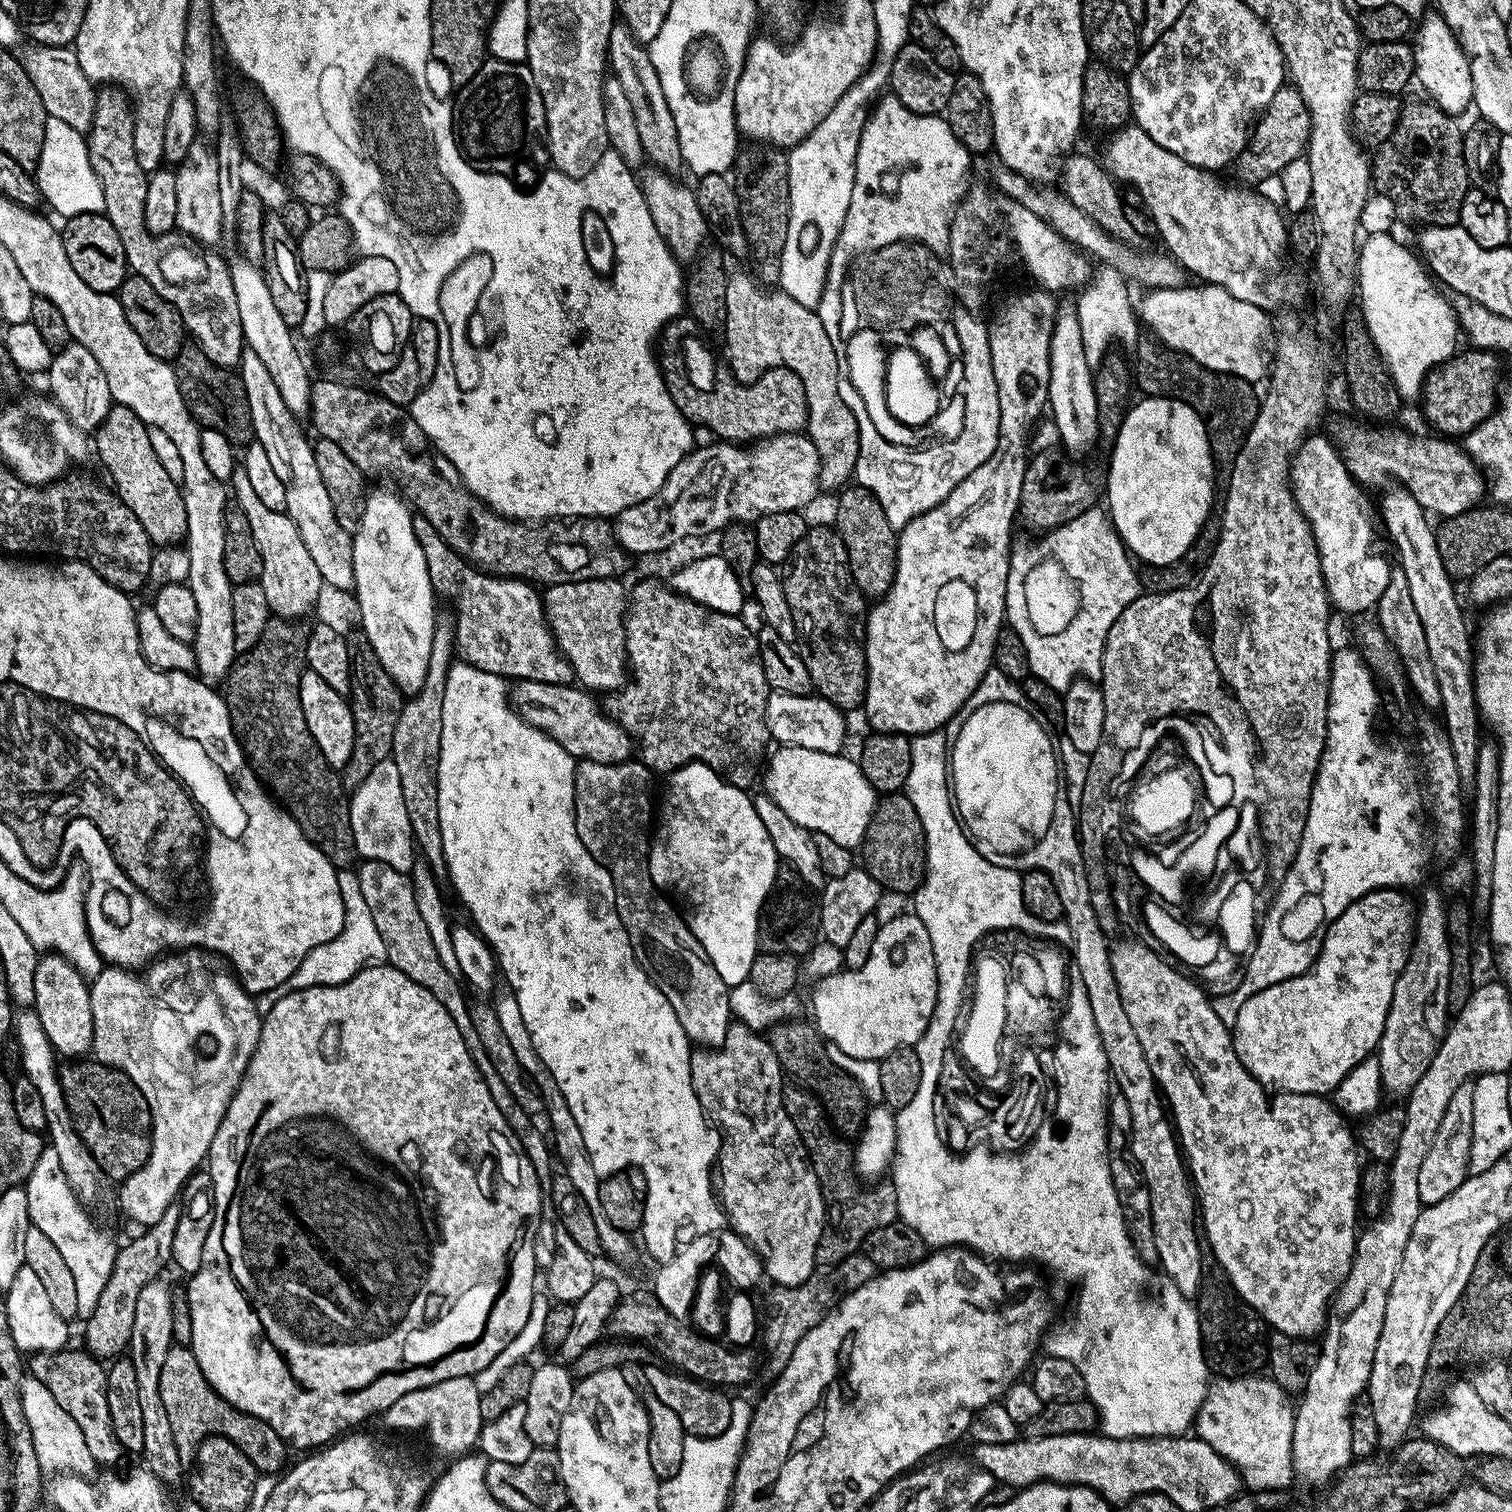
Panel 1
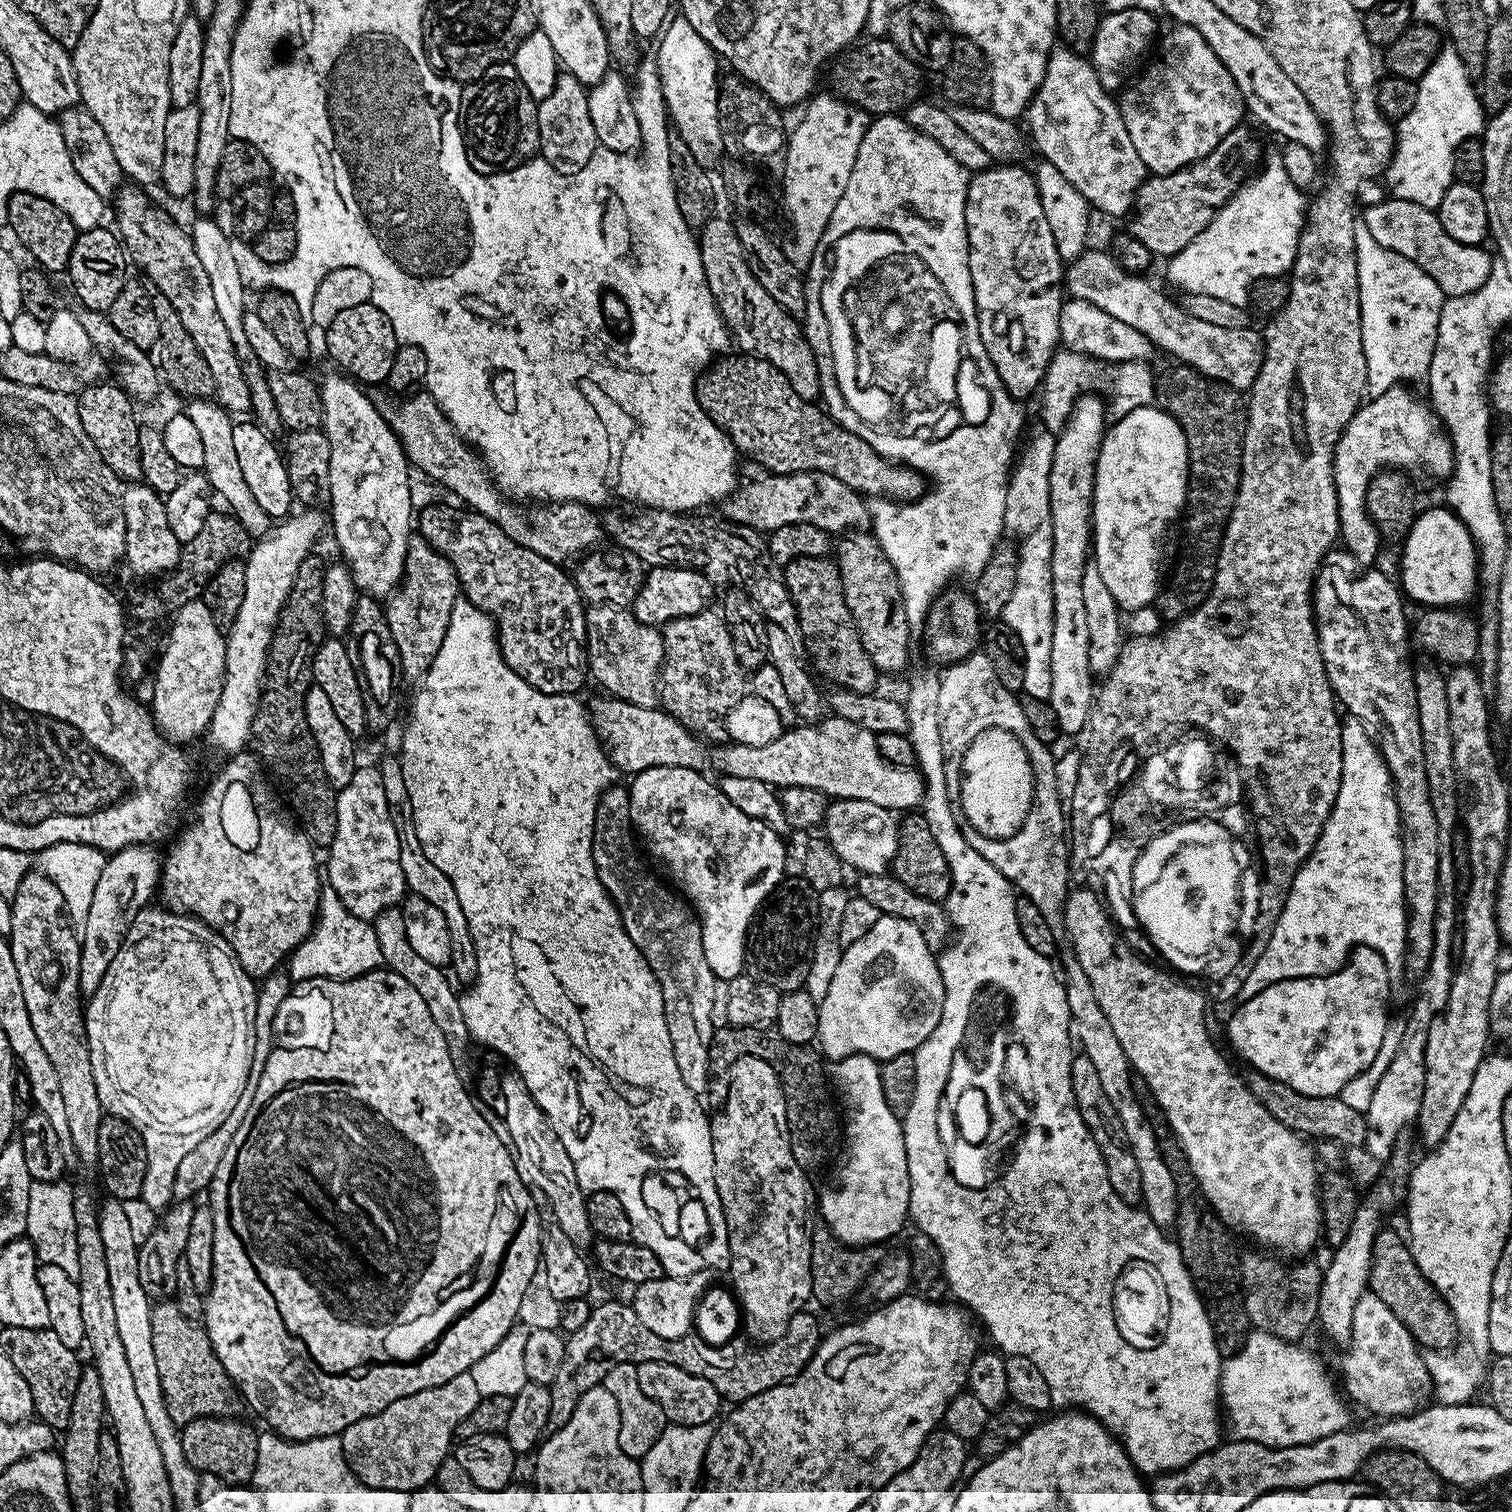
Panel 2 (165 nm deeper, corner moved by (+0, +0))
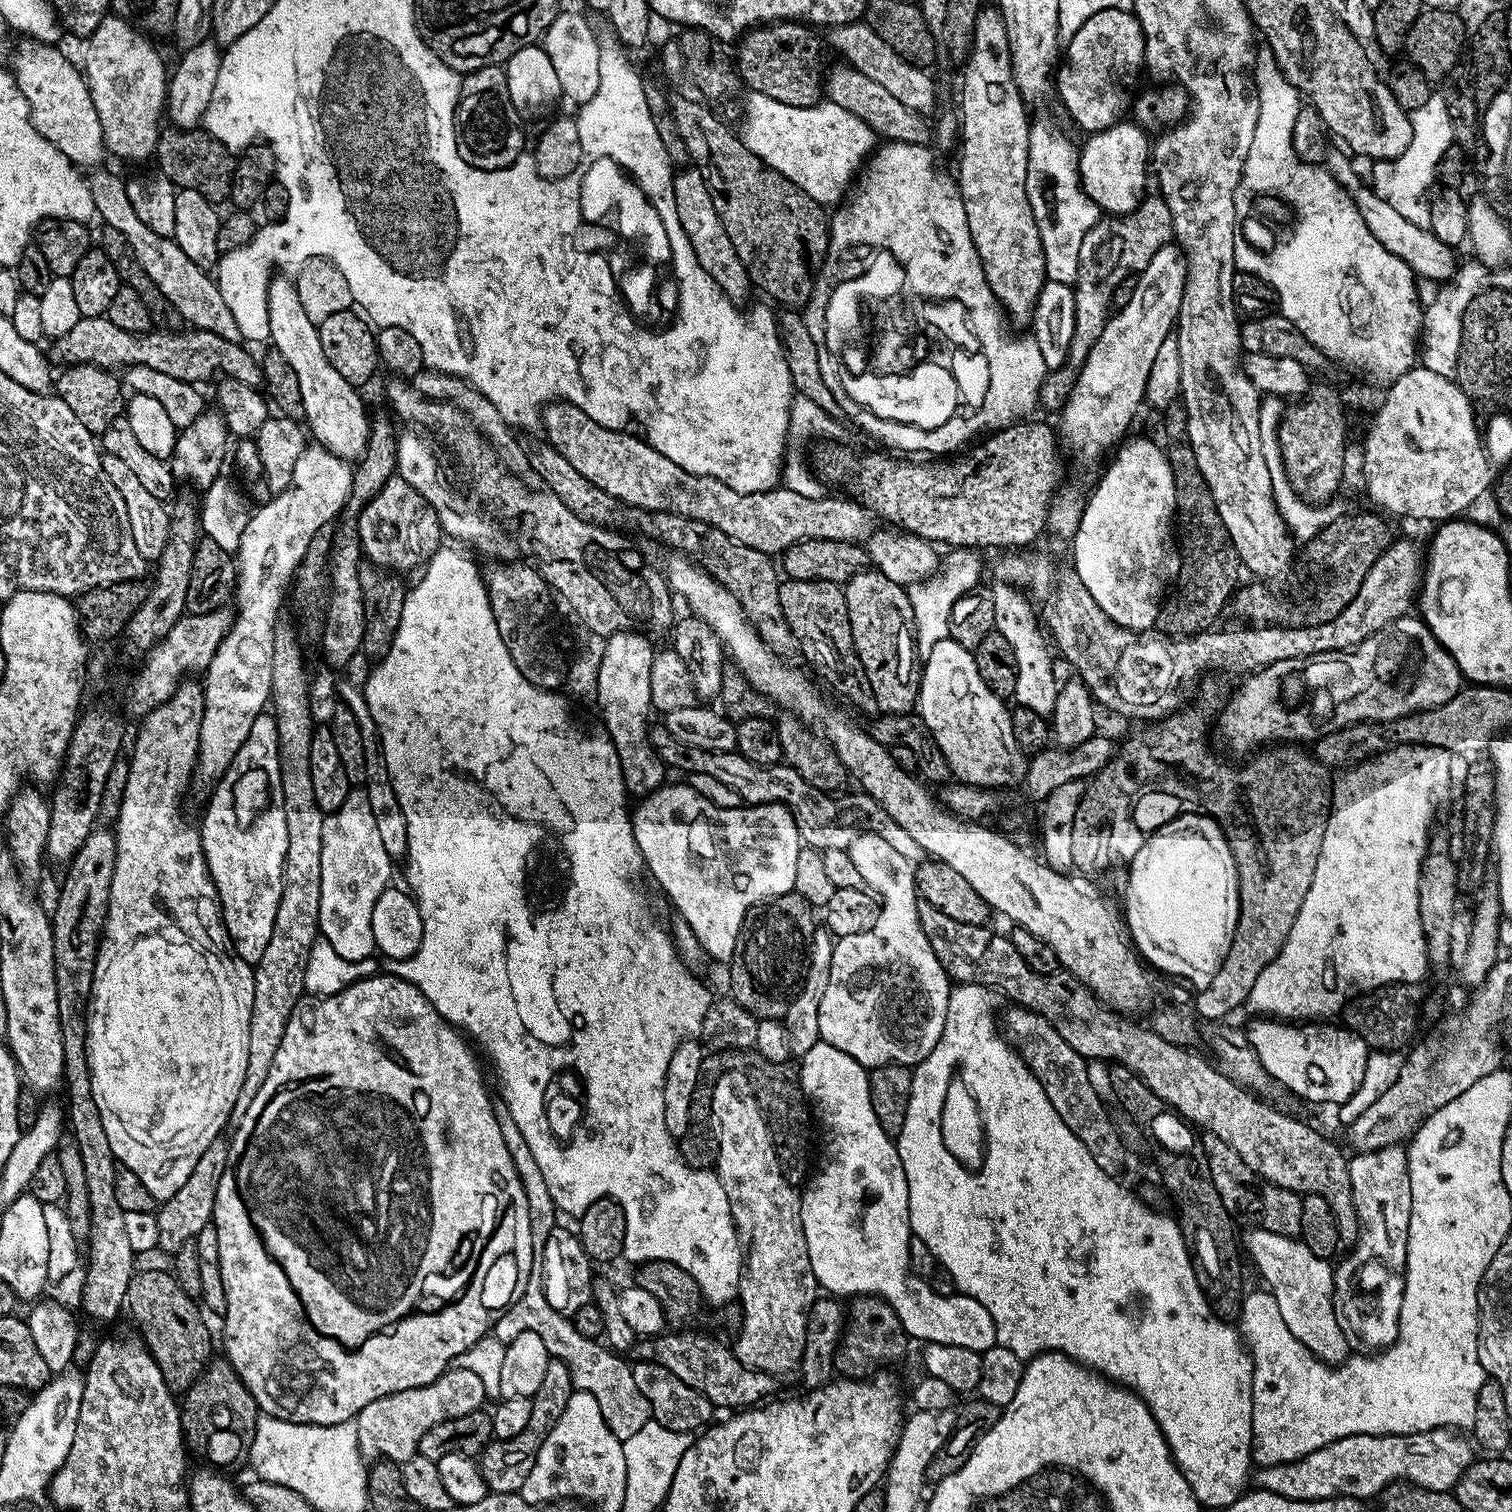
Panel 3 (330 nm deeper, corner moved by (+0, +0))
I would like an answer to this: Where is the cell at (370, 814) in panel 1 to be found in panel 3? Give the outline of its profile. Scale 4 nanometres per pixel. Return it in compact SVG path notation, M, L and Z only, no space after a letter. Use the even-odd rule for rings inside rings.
M354 788L348 793L345 802L332 813L327 813L322 826L322 893L318 918L318 929L321 937L328 941L335 954L346 963L365 963L375 953L373 936L374 902L382 890L391 885L392 865L394 860L385 846L382 832L376 826L370 800L365 789Z

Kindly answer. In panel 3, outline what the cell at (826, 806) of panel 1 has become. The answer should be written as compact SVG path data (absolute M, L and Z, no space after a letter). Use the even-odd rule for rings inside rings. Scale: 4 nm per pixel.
M873 832L860 833L846 851L851 862L857 867L858 874L862 875L865 887L879 897L881 903L888 904L888 908L880 908L876 925L869 932L863 933L862 938L840 938L833 943L832 957L830 958L830 978L826 982L826 990L822 994L822 1002L818 1006L820 1039L830 1046L838 1046L838 1050L850 1054L850 1058L854 1058L854 1062L858 1062L863 1068L869 1070L883 1064L915 1066L928 1057L930 1050L934 1050L938 1038L942 1038L942 1030L946 1022L948 996L952 993L953 985L950 983L950 977L944 973L944 967L938 962L938 958L934 958L934 950L930 950L930 942L926 942L926 934L922 934L922 926L918 922L918 910L916 909L918 893L916 891L915 867L904 859L898 850L894 850L894 846L890 846L890 842L884 838L878 838Z

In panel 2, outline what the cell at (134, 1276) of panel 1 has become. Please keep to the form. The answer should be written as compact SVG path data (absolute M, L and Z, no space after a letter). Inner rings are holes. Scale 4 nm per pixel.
M282 970L274 971L271 975L263 977L263 980L259 983L255 1004L254 1054L252 1055L250 1074L246 1080L246 1088L242 1090L241 1097L238 1098L238 1102L235 1103L233 1109L223 1119L223 1122L182 1158L181 1165L178 1166L177 1173L174 1176L174 1187L171 1191L175 1203L187 1203L194 1199L192 1197L198 1192L204 1191L205 1193L211 1187L214 1174L217 1173L218 1165L222 1162L222 1154L230 1146L230 1142L233 1141L235 1134L237 1134L243 1119L246 1118L247 1111L250 1110L251 1103L254 1102L254 1094L258 1090L258 1081L265 1070L266 1060L274 1047L272 1036L275 1037L276 1031L273 1022L277 1016L278 1008L280 1008L287 996L291 995L291 992L291 977Z

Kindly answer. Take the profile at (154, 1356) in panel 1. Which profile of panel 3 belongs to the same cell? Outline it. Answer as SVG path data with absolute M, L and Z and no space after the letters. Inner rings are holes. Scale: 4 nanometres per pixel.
M216 1139L202 1150L202 1158L194 1162L194 1170L190 1170L190 1178L180 1187L174 1198L163 1201L155 1213L158 1224L158 1247L166 1253L174 1254L178 1246L187 1240L195 1240L197 1234L213 1223L212 1211L218 1194L218 1182L222 1182L222 1170L226 1170L229 1141Z

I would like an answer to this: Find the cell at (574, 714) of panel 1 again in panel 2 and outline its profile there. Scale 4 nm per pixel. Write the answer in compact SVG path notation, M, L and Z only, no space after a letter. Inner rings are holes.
M607 694L601 697L590 704L592 729L613 768L621 773L635 774L654 766L674 766L708 774L713 764L723 776L757 779L778 790L816 789L834 800L866 800L891 812L908 812L924 801L924 777L919 769L896 767L886 762L878 750L876 733L841 716L830 714L819 722L791 727L765 746L725 742L718 745L715 752L663 707L634 706Z

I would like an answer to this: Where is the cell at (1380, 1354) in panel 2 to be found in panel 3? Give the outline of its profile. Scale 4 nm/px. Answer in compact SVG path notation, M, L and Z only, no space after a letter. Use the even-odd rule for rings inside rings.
M1255 1226L1247 1230L1249 1232L1242 1236L1243 1251L1244 1248L1248 1251L1248 1256L1256 1263L1261 1278L1268 1283L1265 1284L1267 1291L1271 1292L1278 1302L1278 1310L1282 1310L1282 1322L1286 1322L1286 1330L1290 1330L1290 1334L1294 1334L1294 1338L1298 1338L1298 1342L1302 1342L1306 1350L1310 1350L1325 1364L1339 1366L1345 1363L1349 1359L1350 1349L1332 1309L1333 1265L1327 1259L1315 1257L1300 1238L1274 1234L1270 1230L1262 1230Z

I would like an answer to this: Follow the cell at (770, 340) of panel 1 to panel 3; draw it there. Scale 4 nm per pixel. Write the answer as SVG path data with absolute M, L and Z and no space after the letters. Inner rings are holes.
M694 166L685 167L675 173L672 182L672 204L676 208L675 223L680 224L679 231L688 239L688 247L698 258L698 266L714 278L716 285L725 292L733 302L750 291L747 270L734 252L733 243L722 226L722 218L718 218L718 210L714 210L714 198L710 198L710 188L702 178L702 174Z

